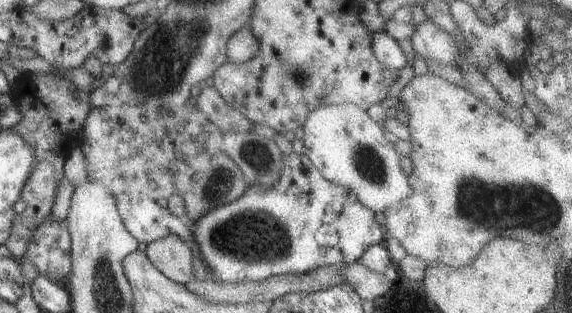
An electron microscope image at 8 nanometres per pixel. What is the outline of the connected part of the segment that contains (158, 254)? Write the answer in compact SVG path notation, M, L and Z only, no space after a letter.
M172 234L161 237L146 245L144 252L150 263L170 281L185 285L195 279L193 254L181 237Z

